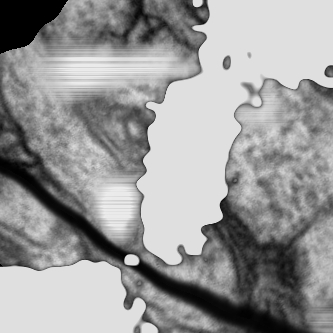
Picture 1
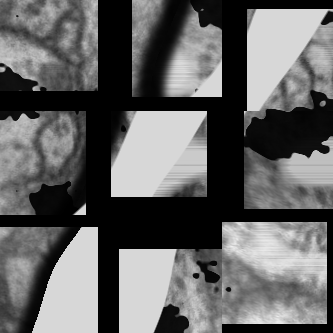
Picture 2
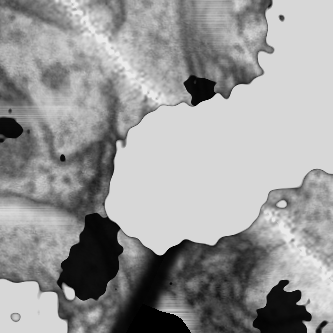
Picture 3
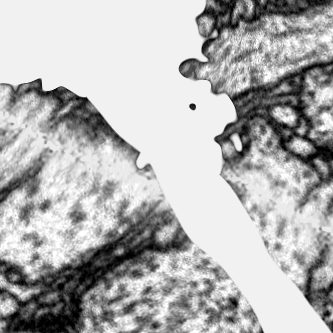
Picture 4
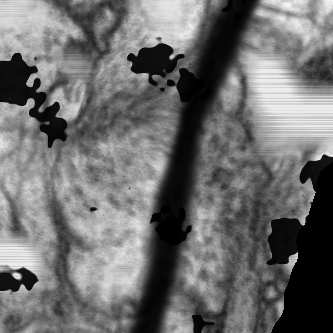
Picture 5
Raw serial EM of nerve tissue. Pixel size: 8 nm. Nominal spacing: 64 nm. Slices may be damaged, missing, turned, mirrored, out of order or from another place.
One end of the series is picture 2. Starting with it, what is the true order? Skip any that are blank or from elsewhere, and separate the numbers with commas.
2, 5, 4, 1, 3

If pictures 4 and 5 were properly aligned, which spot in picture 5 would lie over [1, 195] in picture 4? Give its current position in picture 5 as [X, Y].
[62, 267]

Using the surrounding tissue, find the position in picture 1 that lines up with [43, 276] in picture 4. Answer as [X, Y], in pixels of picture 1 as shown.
[240, 288]

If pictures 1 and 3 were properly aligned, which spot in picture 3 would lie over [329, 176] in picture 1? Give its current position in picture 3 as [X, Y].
[324, 210]

